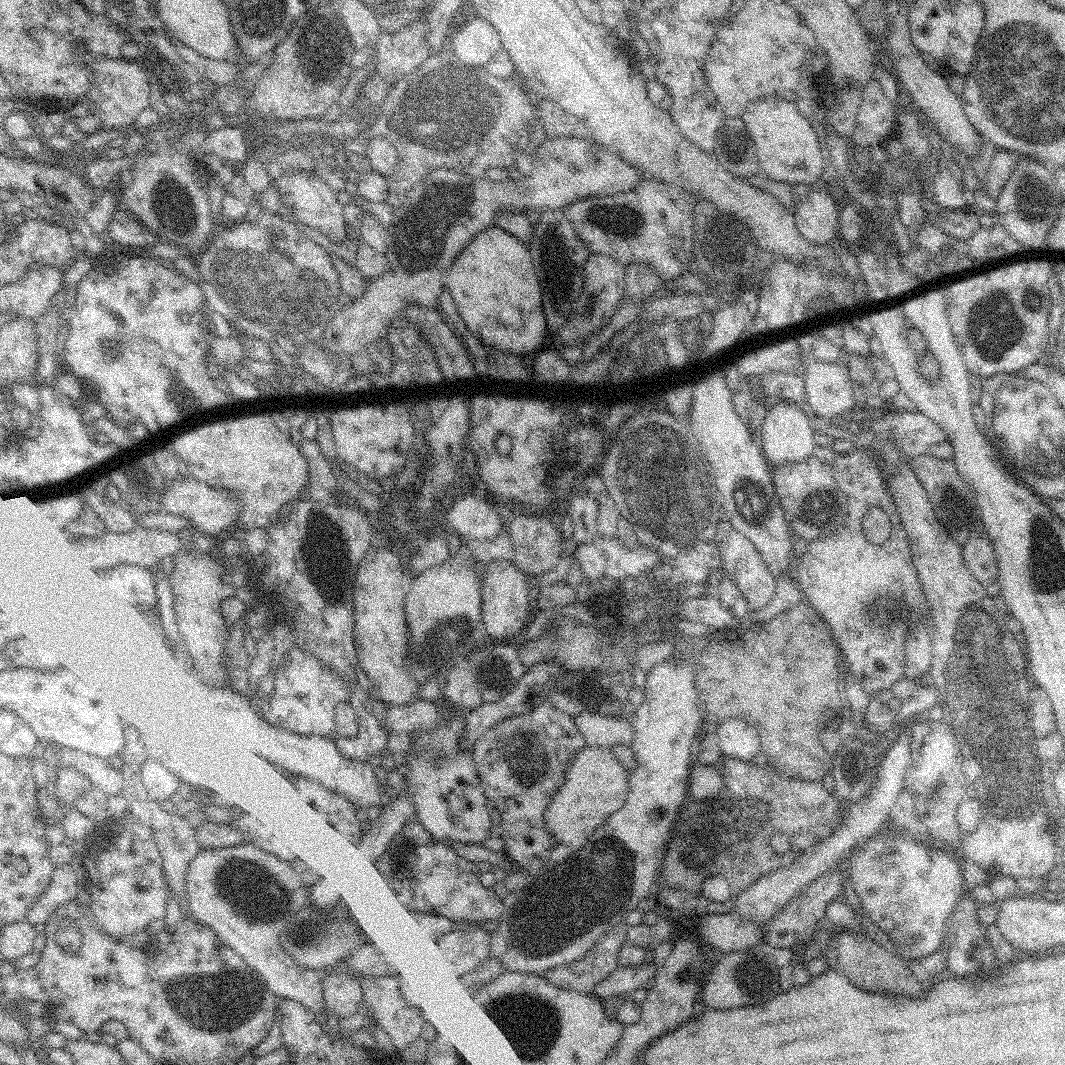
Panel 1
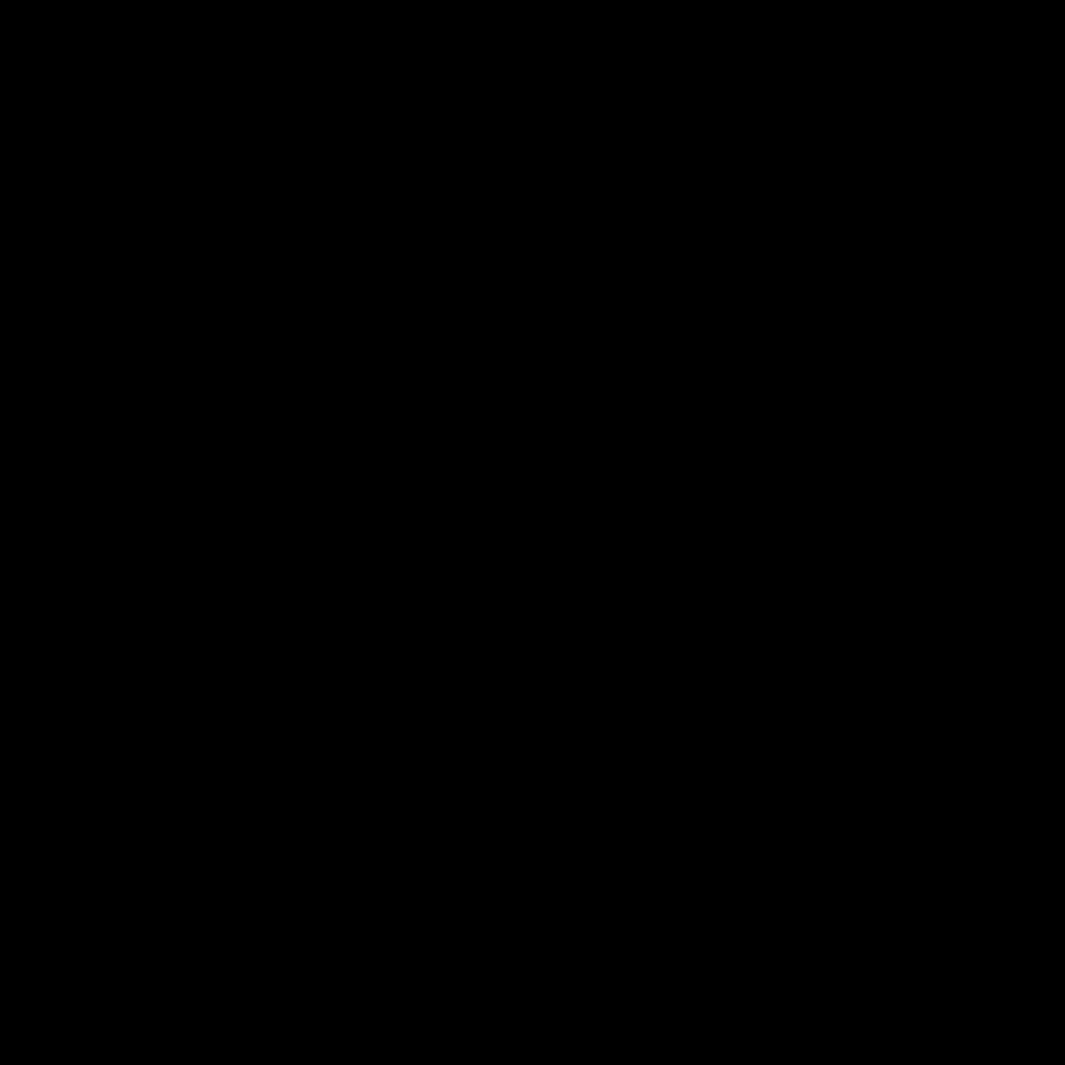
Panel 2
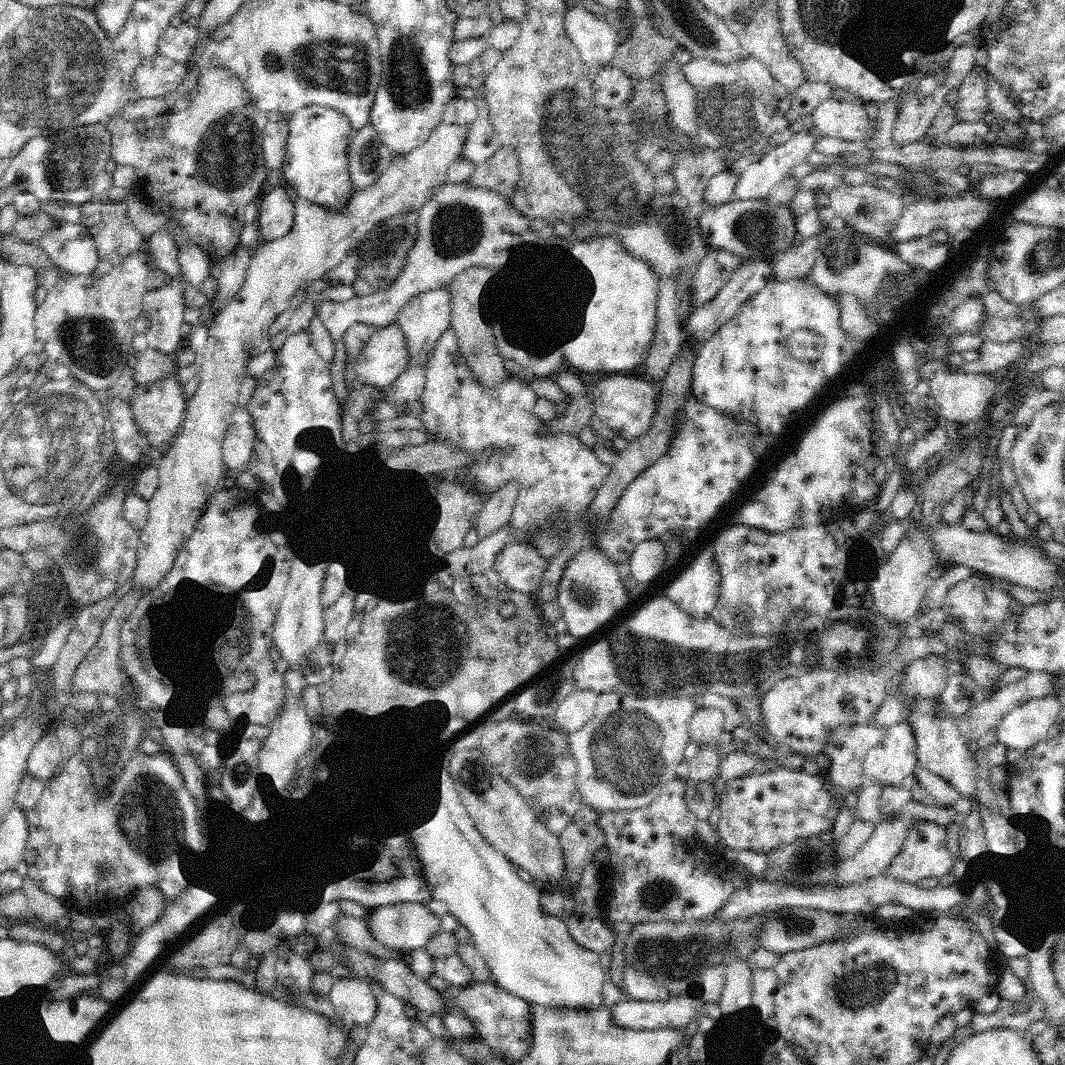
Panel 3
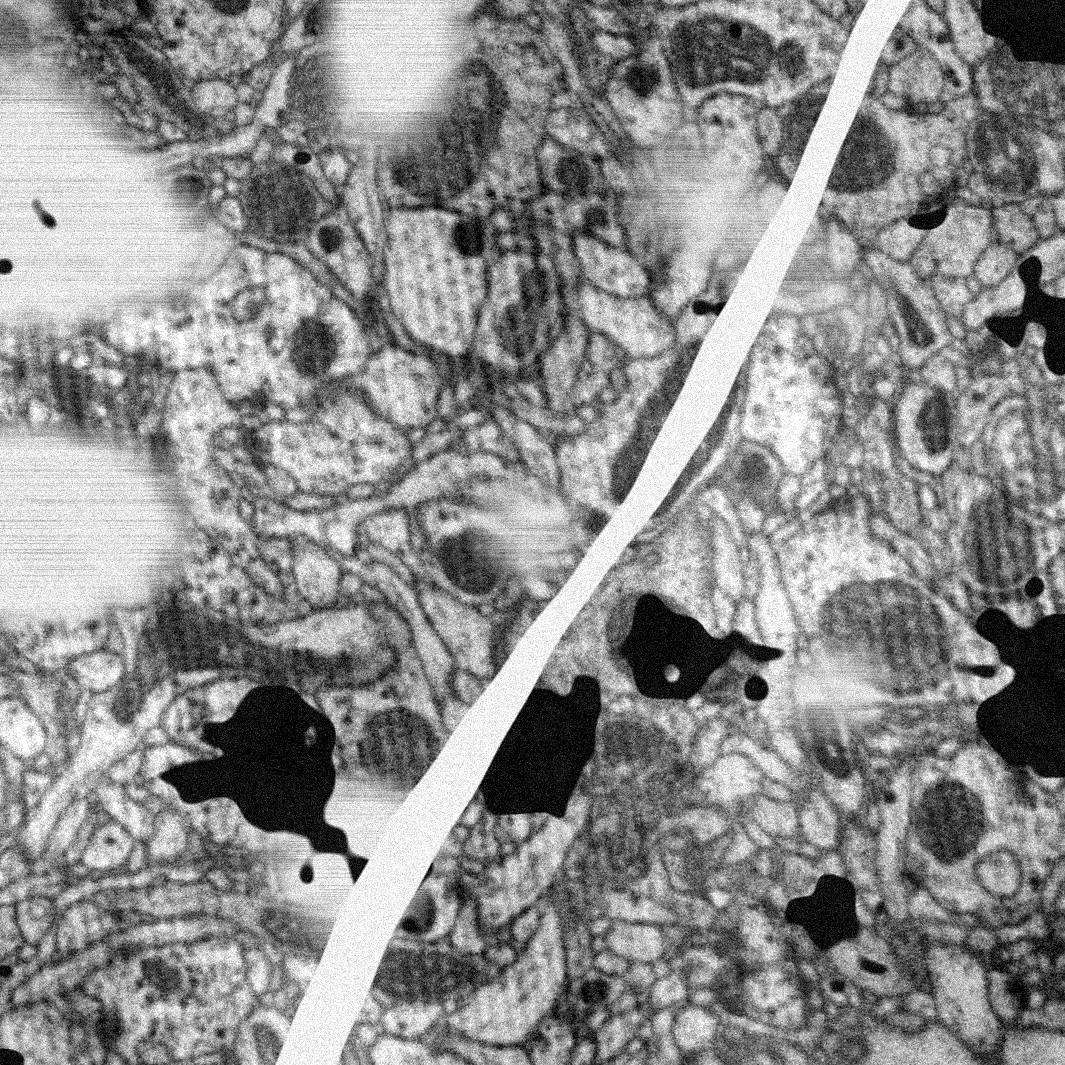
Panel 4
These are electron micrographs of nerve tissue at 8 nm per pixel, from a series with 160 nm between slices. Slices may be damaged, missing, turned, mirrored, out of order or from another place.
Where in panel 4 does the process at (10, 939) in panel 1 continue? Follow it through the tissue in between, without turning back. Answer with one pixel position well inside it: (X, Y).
(34, 914)

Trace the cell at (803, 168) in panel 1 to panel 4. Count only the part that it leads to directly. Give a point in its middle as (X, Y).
(733, 158)

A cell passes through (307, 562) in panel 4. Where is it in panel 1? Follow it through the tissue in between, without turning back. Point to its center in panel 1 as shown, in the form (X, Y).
(380, 634)

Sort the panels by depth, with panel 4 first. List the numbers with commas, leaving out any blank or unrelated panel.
4, 3, 1

